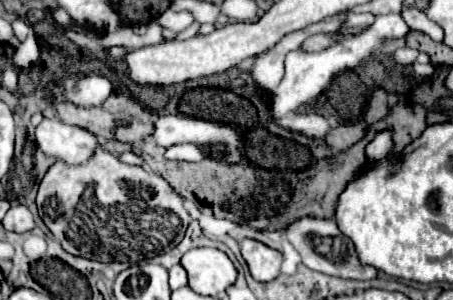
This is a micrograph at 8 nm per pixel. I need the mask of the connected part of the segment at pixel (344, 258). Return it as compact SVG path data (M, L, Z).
M303 218L303 220L293 222L285 230L285 236L295 246L295 250L301 254L303 264L311 270L317 270L329 276L339 276L339 278L353 278L353 280L371 280L377 276L377 270L373 266L365 266L359 262L353 242L339 230L335 220Z

